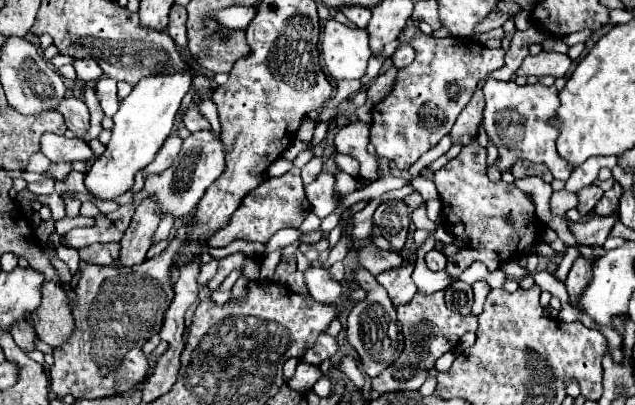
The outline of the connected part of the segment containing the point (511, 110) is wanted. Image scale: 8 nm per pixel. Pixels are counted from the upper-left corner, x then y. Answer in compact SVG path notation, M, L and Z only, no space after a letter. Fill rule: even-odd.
M487 79L483 85L485 93L485 119L483 127L487 133L487 139L497 147L497 169L499 173L505 173L513 167L515 161L531 161L547 165L547 169L553 173L555 179L569 179L575 165L569 165L569 161L561 159L555 141L559 137L559 129L553 125L555 113L559 107L559 97L555 87L545 87L541 83L535 85L523 85L519 87L513 81L495 81Z

